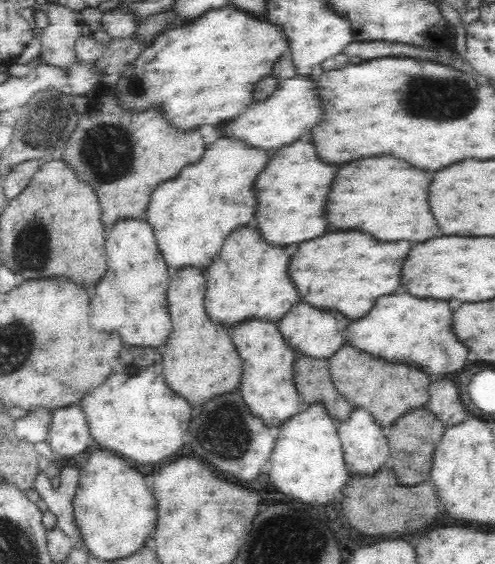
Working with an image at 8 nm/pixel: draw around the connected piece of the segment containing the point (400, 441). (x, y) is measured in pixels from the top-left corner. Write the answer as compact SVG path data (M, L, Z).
M423 407L404 414L392 426L382 431L387 438L391 453L387 466L398 476L398 482L402 486L414 486L414 484L424 482L428 472L431 471L436 448L444 438L445 429L442 423Z

